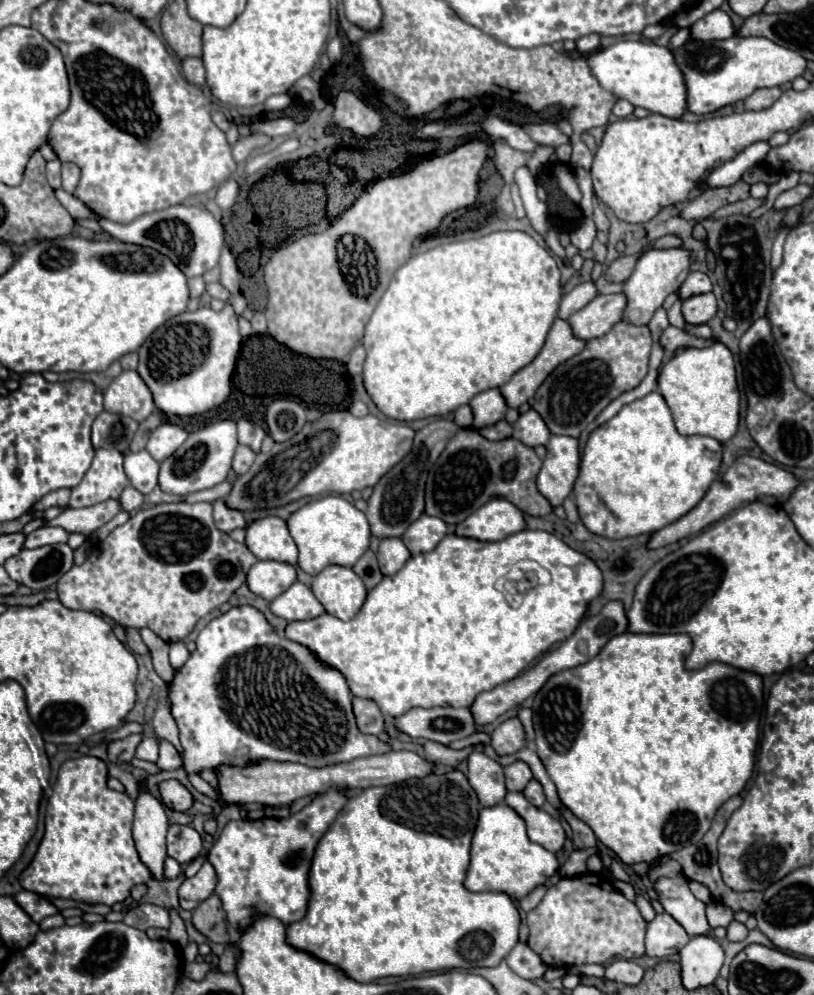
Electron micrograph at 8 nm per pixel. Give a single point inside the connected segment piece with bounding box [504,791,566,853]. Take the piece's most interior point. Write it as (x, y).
(542, 828)

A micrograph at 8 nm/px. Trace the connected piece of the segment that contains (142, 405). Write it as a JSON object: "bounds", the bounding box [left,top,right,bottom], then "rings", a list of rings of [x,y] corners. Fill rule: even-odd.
{"bounds":[104,371,156,421],"rings":[[[122,371],[104,391],[104,409],[144,421],[156,407],[140,375],[136,371]]]}

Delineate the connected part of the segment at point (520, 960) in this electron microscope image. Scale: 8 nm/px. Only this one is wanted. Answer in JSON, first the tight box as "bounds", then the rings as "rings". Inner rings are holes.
{"bounds":[506,943,548,979],"rings":[[[516,943],[516,947],[506,957],[506,963],[516,975],[520,975],[524,979],[538,979],[548,969],[544,965],[544,961],[540,959],[540,955],[536,955],[528,947],[528,943]]]}

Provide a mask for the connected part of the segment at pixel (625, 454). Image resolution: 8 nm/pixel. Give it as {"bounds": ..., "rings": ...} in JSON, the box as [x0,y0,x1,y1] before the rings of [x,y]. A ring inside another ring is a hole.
{"bounds":[572,391,722,539],"rings":[[[658,391],[648,393],[624,405],[612,419],[596,427],[586,441],[580,473],[572,495],[576,499],[578,515],[584,527],[608,539],[624,539],[642,533],[654,533],[698,505],[710,483],[718,477],[722,463],[722,445],[712,437],[684,437],[676,431],[670,409]]]}

